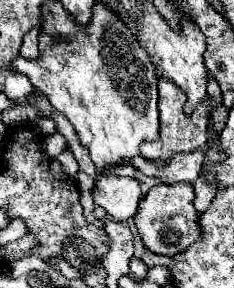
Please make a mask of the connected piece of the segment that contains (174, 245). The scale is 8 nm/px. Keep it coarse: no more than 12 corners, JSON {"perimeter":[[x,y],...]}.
{"perimeter":[[155,185],[135,213],[145,249],[199,239],[193,185]]}

